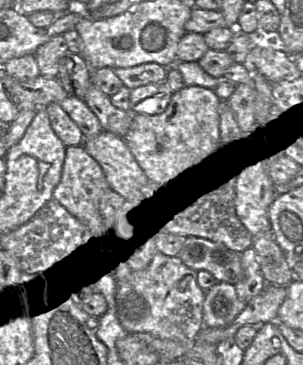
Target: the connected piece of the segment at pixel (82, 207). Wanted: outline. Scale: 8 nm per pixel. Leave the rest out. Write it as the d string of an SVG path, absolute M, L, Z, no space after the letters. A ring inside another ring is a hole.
M82 145L66 147L61 179L53 190L52 199L78 219L89 233L95 232L101 227L101 222L97 215L97 207L102 196L108 190L111 189L102 168L84 147Z

